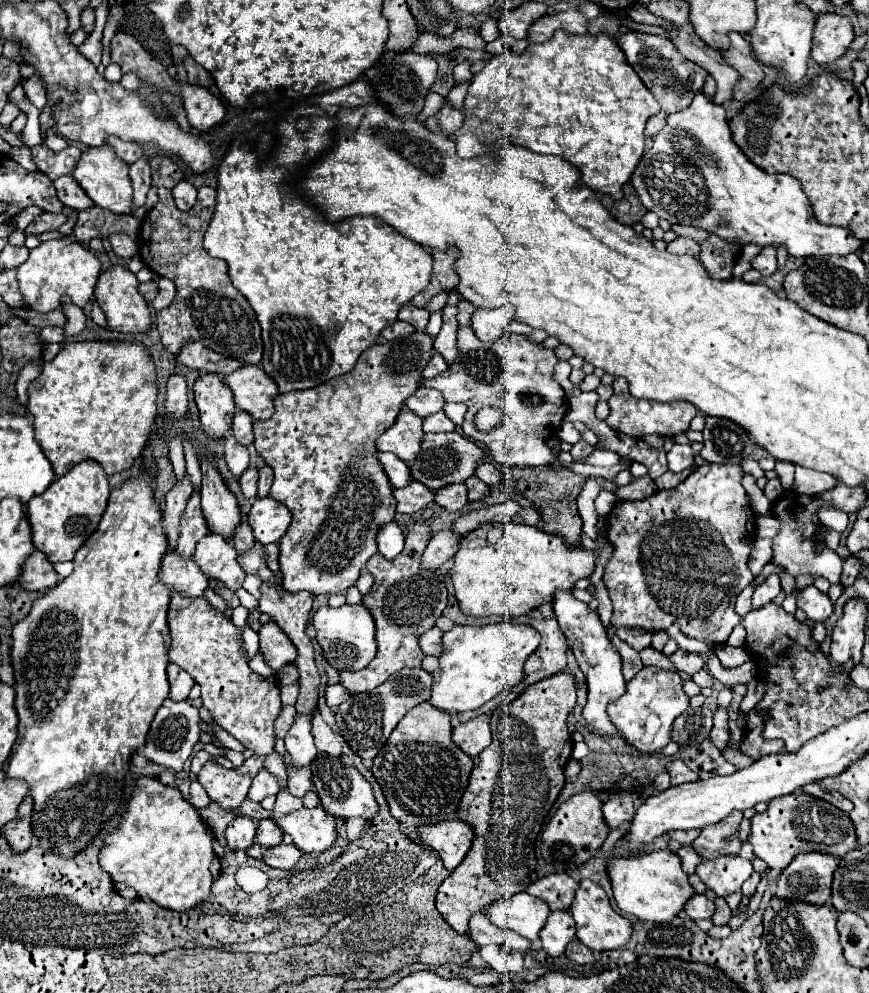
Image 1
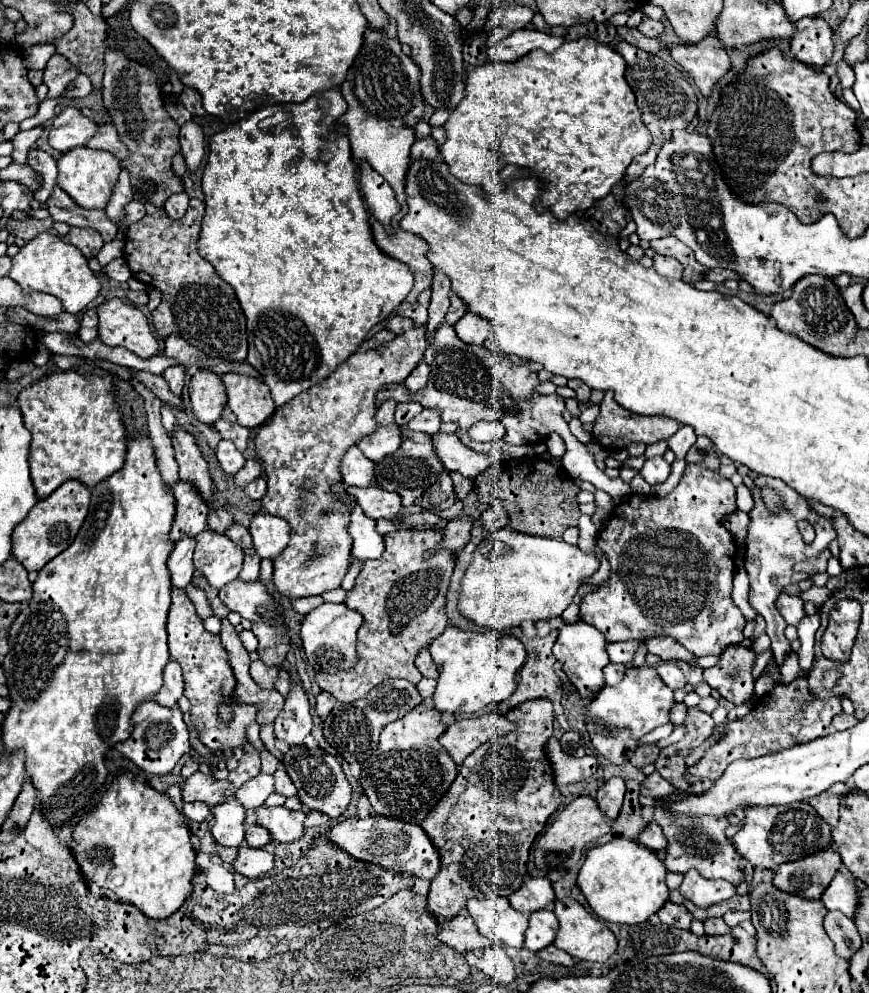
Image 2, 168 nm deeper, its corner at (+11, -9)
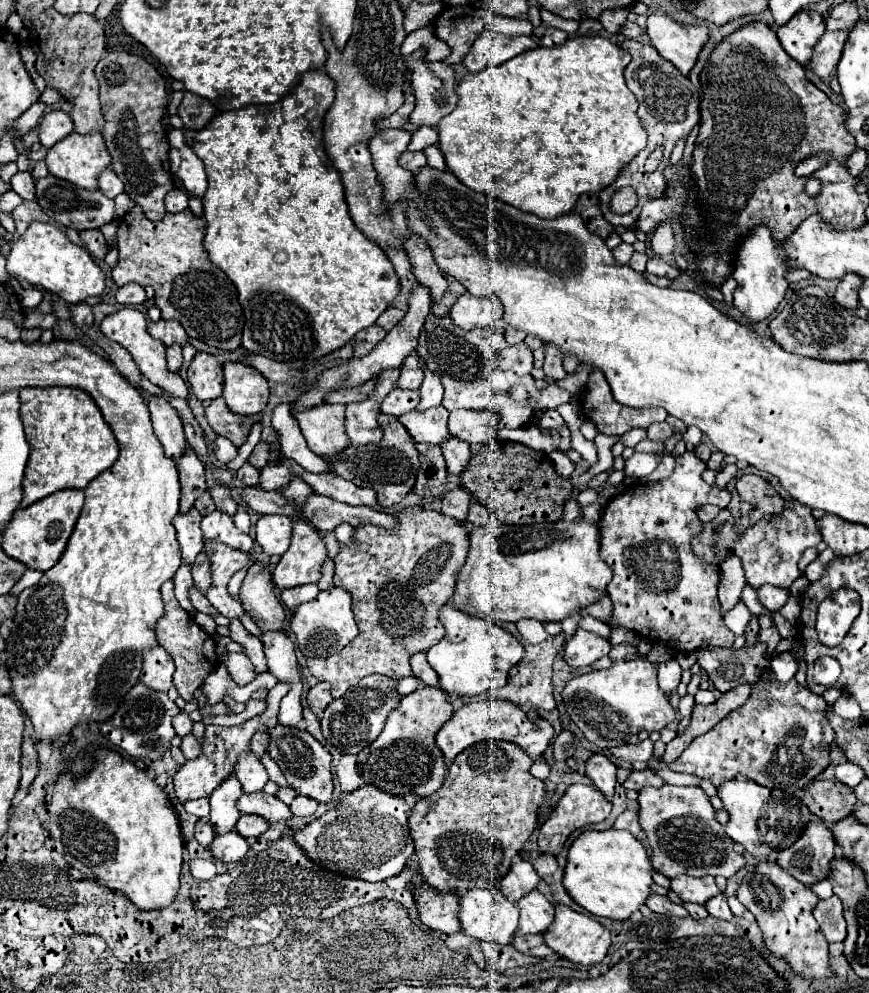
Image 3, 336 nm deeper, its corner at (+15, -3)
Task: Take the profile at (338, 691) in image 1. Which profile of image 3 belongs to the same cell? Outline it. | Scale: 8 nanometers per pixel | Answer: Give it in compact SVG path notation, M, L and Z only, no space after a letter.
M316 683L310 691L308 691L308 705L310 709L316 713L316 715L322 715L326 705L332 701L332 695L330 695L330 687L328 683Z

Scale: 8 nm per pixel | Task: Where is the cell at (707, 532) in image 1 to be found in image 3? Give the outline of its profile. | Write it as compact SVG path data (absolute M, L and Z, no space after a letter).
M686 451L684 455L676 457L676 469L668 479L650 485L634 485L610 499L598 523L600 557L612 569L612 581L608 583L608 595L614 605L612 617L608 621L610 627L624 627L636 631L642 639L662 641L670 649L680 651L730 647L734 643L736 635L726 627L718 601L718 565L702 561L692 551L692 539L702 533L702 523L696 515L698 507L702 507L704 503L722 503L722 507L728 507L732 497L726 487L718 487L716 483L710 485L702 479L702 473L706 469L706 463L698 459L694 451Z

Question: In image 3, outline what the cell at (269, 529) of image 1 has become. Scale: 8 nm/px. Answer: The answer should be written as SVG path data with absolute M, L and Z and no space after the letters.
M262 515L256 523L256 543L268 555L282 555L292 537L292 519L286 515Z

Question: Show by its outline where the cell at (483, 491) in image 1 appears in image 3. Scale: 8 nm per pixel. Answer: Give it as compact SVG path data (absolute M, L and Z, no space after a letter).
M450 437L450 441L446 441L442 445L442 455L446 459L446 467L448 467L448 473L450 475L460 475L464 471L464 467L468 467L468 461L470 461L470 445L456 439L456 437Z

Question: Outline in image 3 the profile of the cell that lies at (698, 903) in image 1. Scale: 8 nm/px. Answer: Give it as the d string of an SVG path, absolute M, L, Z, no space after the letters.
M650 895L646 899L646 905L654 913L660 913L660 915L668 915L668 917L688 917L688 911L682 905L676 905L668 897L662 897L662 895Z

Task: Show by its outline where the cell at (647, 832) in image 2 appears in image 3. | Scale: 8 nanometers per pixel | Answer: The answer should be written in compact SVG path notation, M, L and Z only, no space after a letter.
M632 809L624 811L624 813L616 819L614 827L616 827L616 829L626 829L626 831L630 831L634 837L642 837L642 835L644 835L644 831L642 831L642 827L640 827L640 821L638 821L638 811L632 811Z

